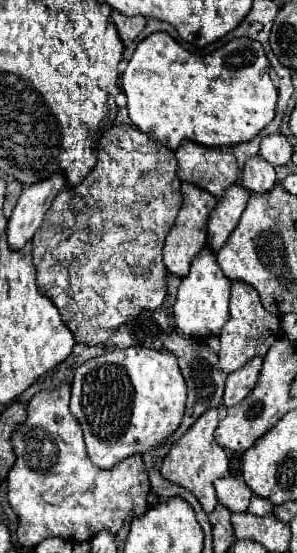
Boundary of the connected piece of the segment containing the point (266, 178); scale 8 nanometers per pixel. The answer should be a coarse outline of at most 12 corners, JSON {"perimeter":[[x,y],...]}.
{"perimeter":[[261,155],[243,165],[241,185],[265,193],[275,185],[275,169]]}

